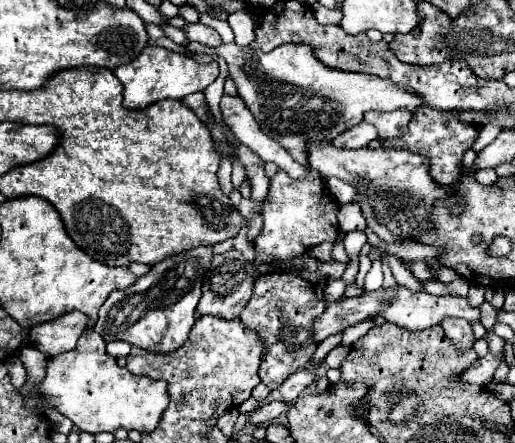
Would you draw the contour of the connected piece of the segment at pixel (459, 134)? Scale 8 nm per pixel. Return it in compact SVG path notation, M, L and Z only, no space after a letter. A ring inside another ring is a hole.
M420 107L414 111L412 121L408 125L408 131L396 139L382 141L384 149L408 149L412 153L418 153L430 161L430 177L444 187L454 187L456 179L462 171L462 157L478 139L480 129L476 125L468 125L460 121L452 111L444 109L432 109L432 107Z

